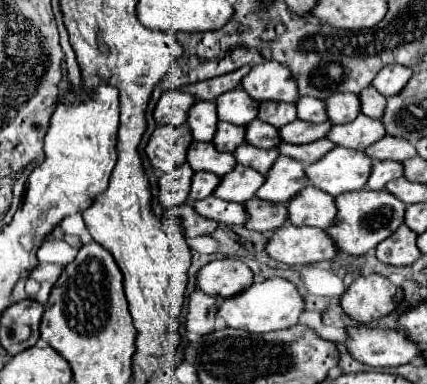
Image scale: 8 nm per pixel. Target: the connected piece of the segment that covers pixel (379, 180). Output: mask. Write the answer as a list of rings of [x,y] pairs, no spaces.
[[[373,161],[373,173],[367,181],[369,189],[385,189],[391,179],[403,177],[403,163],[399,161]]]

